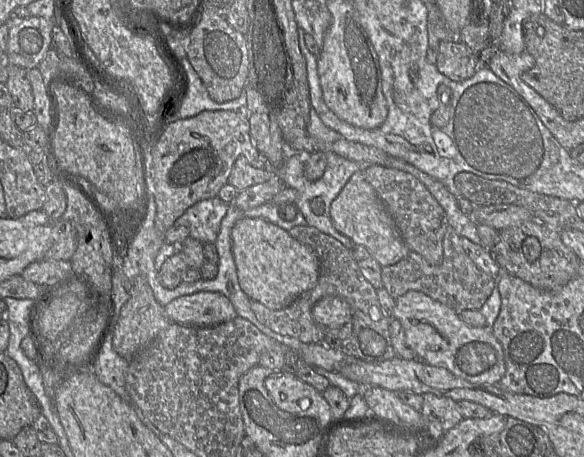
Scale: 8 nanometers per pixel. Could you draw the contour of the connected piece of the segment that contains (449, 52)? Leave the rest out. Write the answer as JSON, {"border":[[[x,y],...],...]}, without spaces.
{"border":[[[450,39],[440,44],[435,65],[451,80],[464,81],[476,73],[479,60],[465,43]]]}

